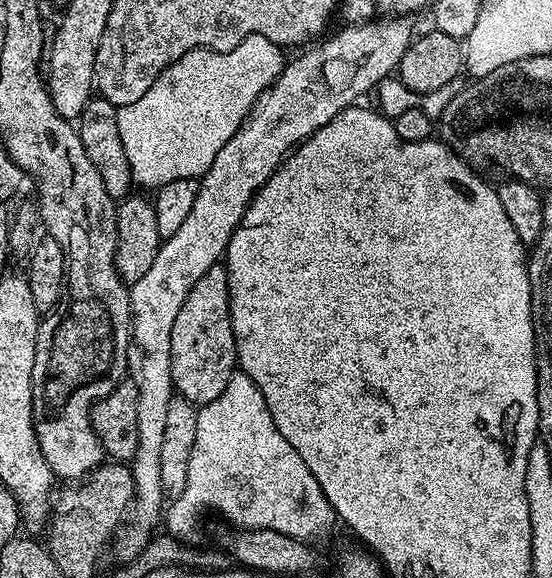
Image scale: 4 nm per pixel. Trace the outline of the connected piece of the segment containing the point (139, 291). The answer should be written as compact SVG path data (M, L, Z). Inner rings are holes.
M392 16L386 19L366 20L360 24L348 24L345 29L335 34L332 39L324 38L314 45L308 46L304 55L284 66L283 72L255 98L255 104L243 124L221 145L221 153L213 157L213 165L199 179L197 198L193 201L193 209L189 209L189 217L177 228L173 237L162 240L159 252L153 260L153 265L141 277L141 281L130 284L131 293L131 343L127 347L127 375L137 385L137 449L135 458L130 460L131 476L135 486L135 497L129 508L131 523L124 522L114 532L113 547L119 561L130 561L143 552L152 538L151 530L155 522L160 522L164 510L165 492L161 485L161 441L165 434L165 416L169 410L169 401L173 398L171 385L171 334L173 321L177 321L177 312L185 305L185 297L189 297L189 289L197 285L197 281L210 267L216 266L224 258L231 234L239 228L239 222L252 195L265 185L265 181L274 176L279 164L305 140L312 138L321 125L325 125L337 113L354 106L361 95L372 92L377 84L390 76L402 60L414 40L415 32L402 16Z

